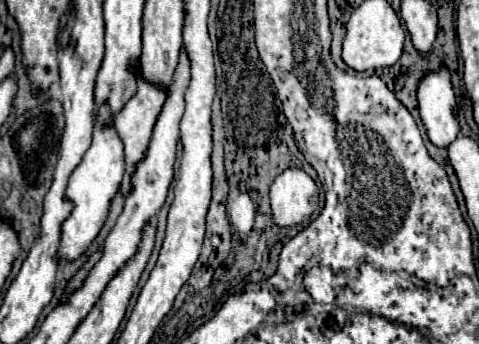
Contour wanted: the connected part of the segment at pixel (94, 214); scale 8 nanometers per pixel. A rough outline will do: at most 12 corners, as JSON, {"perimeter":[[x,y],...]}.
{"perimeter":[[107,106],[69,178],[59,258],[99,234],[125,170]]}

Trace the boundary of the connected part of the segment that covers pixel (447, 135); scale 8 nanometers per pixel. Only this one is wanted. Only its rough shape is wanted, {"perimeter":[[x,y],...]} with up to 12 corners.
{"perimeter":[[447,70],[419,84],[429,140],[447,148],[459,134]]}

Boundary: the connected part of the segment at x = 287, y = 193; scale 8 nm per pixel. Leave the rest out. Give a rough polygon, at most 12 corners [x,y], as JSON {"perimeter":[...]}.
{"perimeter":[[301,168],[271,184],[271,214],[281,228],[319,208],[319,190]]}

